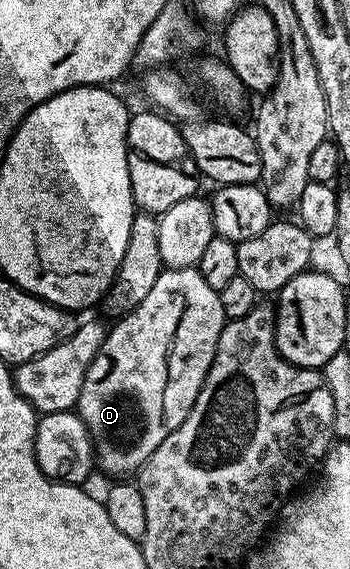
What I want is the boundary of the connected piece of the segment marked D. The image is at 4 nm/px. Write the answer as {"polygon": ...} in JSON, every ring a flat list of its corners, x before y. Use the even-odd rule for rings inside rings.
{"polygon":[[162,268,159,279,155,279,155,287,151,287,150,293,143,298,143,303,139,303,139,307,135,307,130,313,120,318,120,320,114,324,117,325,114,329,110,328,108,332,106,332,105,342,99,347,99,351,95,355,91,367,87,367,87,375,83,379,83,389,79,391,79,399,75,406,77,416,81,418,81,421,87,427,90,437,93,438,93,455,98,470,102,469,105,473,136,474,141,464,155,451,155,447,159,447,159,443,163,443,163,439,167,439,167,435,171,435,171,431,175,431,181,426,183,419,187,419,187,415,191,411,191,407,195,403,199,391,203,387,211,363,215,359,219,335,223,331,226,320,227,318,223,311,221,295,215,291,215,287,209,286,207,279,203,279,203,275,197,268]]}

